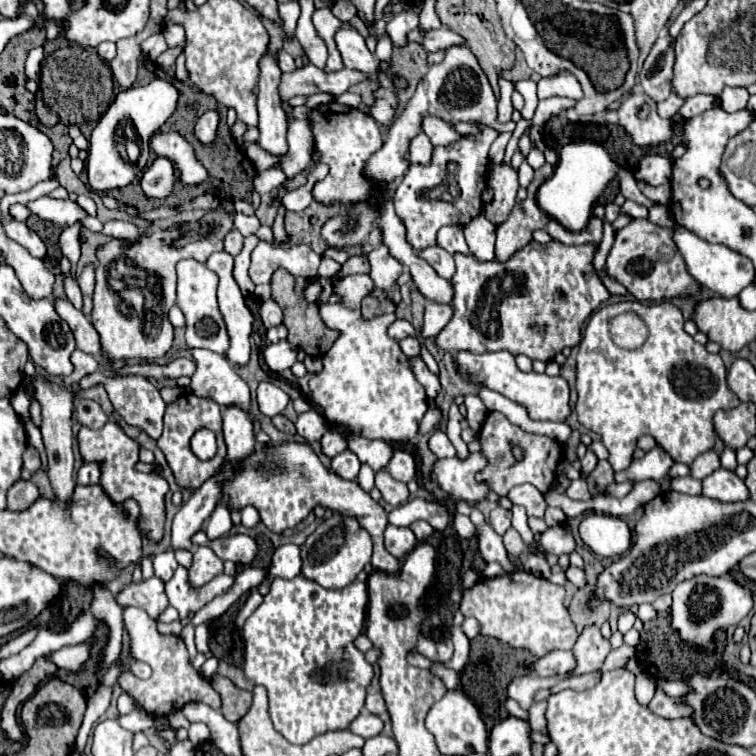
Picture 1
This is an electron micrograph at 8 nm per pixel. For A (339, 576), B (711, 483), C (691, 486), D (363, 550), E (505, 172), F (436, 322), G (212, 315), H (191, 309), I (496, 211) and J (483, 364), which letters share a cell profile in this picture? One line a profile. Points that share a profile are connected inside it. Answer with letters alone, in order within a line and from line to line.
A D
B
C
E I
F
G H
J

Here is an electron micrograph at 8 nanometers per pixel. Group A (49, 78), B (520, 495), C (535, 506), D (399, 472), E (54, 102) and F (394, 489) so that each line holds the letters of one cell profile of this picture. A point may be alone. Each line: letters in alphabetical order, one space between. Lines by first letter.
A E
B C
D
F

